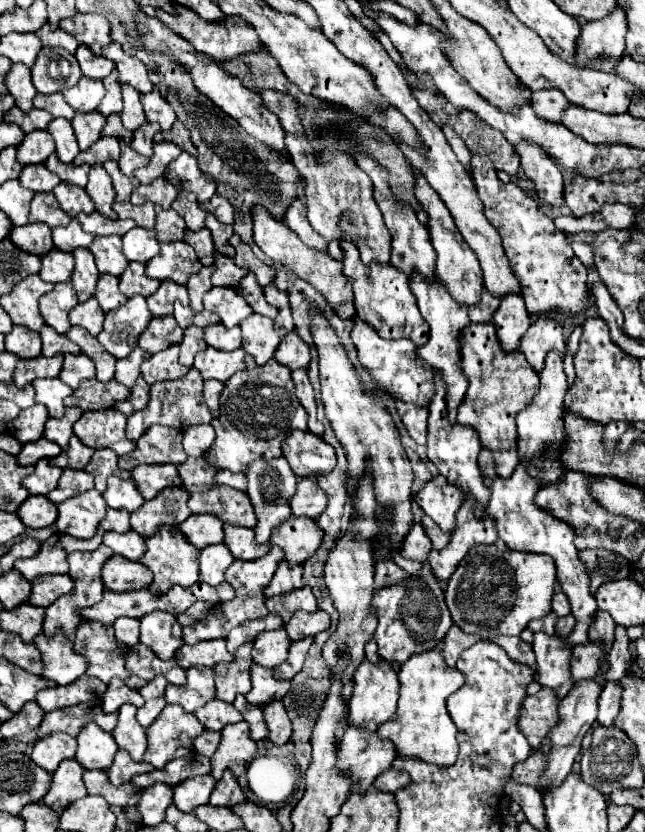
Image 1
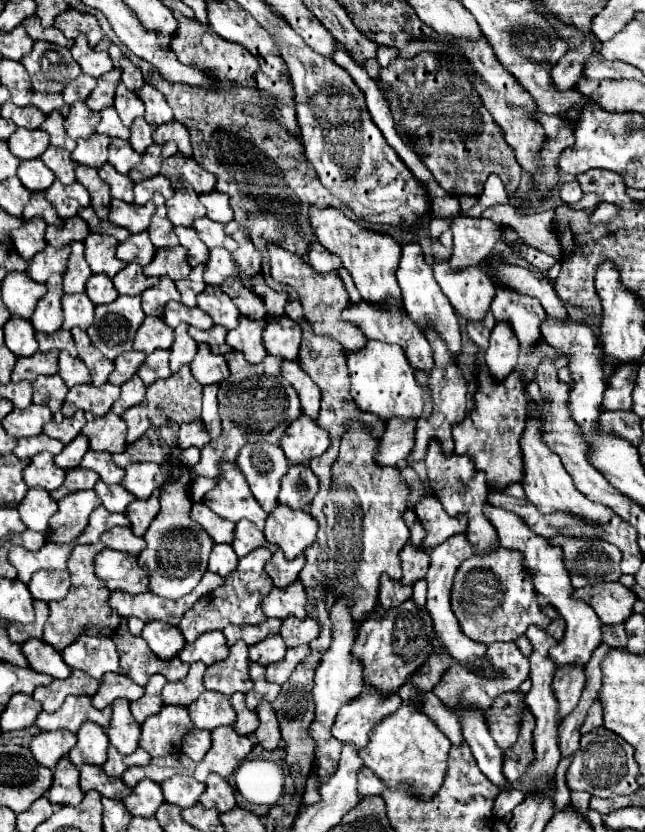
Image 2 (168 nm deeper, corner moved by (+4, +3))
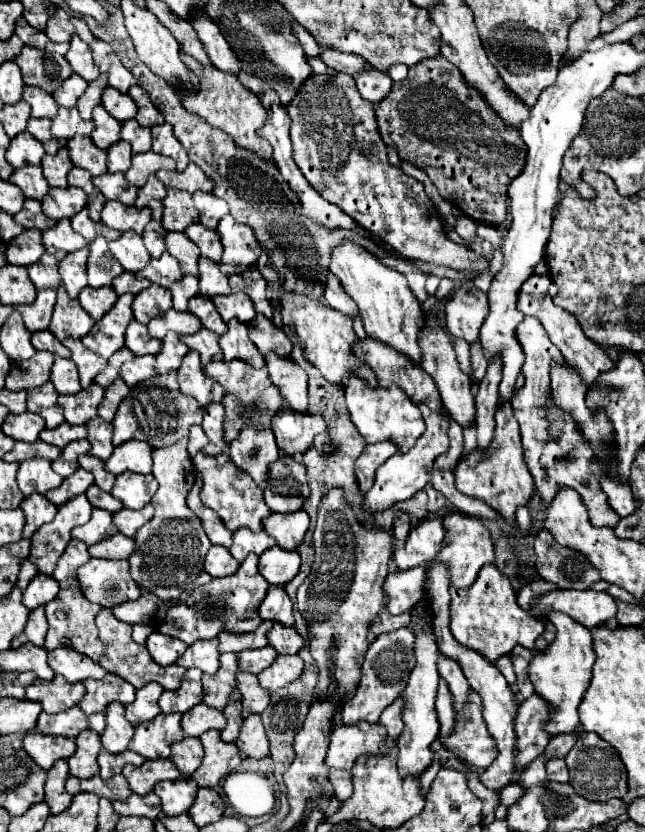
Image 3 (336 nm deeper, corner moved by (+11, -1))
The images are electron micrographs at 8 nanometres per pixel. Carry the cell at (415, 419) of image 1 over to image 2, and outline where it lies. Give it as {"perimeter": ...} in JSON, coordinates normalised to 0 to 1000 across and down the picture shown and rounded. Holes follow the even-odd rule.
{"perimeter":[[[608,504],[608,506],[602,506],[598,520],[586,530],[586,540],[580,547],[580,552],[589,561],[614,559],[639,542],[642,513],[645,513],[645,504],[629,504],[629,506]]]}

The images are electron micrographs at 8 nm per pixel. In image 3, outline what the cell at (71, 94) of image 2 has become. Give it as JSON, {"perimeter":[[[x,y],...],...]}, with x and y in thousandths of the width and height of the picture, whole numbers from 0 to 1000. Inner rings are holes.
{"perimeter":[[[113,88],[107,95],[101,95],[101,97],[95,100],[95,105],[82,112],[82,117],[85,117],[85,121],[88,121],[91,126],[98,126],[98,129],[116,129],[116,126],[119,126],[119,119],[132,112],[132,107],[135,107],[132,95],[119,93],[119,90]]]}

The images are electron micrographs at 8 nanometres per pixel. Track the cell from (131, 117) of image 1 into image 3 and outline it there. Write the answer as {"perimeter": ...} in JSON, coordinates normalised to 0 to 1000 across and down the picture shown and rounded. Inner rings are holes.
{"perimeter":[[[166,105],[160,109],[160,129],[166,131],[166,136],[181,143],[181,145],[197,145],[197,143],[209,143],[212,138],[212,126],[209,121],[197,114],[197,112],[188,112],[175,105]]]}

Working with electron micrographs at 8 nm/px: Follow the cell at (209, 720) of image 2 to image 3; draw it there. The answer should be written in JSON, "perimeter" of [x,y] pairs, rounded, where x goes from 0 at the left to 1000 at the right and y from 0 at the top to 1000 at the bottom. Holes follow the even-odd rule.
{"perimeter":[[[309,845],[309,847],[302,847],[299,852],[293,852],[284,859],[281,871],[284,871],[287,883],[309,886],[312,881],[318,881],[324,876],[340,876],[343,879],[352,871],[352,864],[349,864],[346,855],[330,852],[324,847],[318,847],[318,845]]]}

